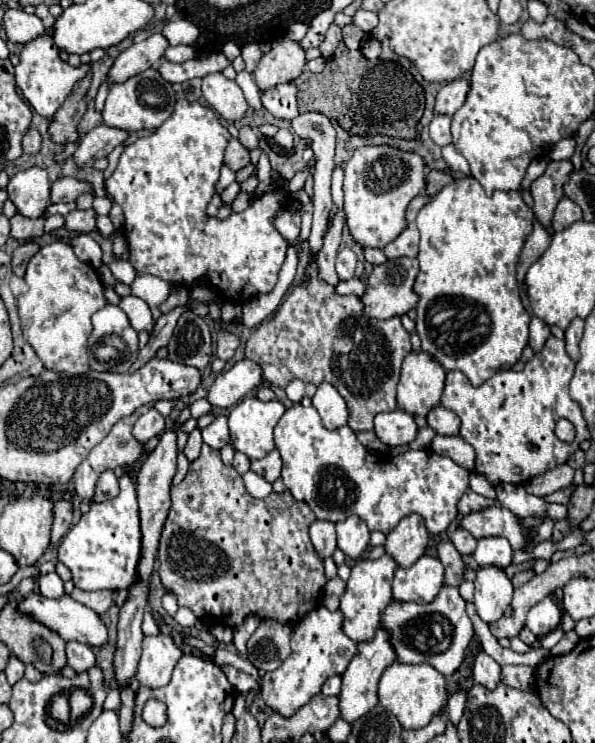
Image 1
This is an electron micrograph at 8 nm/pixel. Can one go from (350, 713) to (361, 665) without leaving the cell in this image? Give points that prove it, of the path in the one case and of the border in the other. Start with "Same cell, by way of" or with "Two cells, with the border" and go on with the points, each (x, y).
Same cell, by way of (352, 689)

